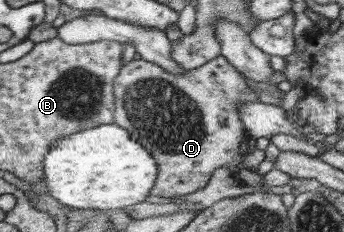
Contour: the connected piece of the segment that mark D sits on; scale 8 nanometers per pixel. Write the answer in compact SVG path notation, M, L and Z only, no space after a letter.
M220 55L198 69L187 70L184 75L172 75L159 64L142 57L130 60L122 66L115 79L115 101L116 123L131 132L131 138L142 143L158 159L159 181L152 189L152 195L170 198L190 195L204 189L218 168L228 166L234 174L244 170L247 151L243 147L248 134L243 116L240 115L240 106L242 102L258 100L244 81L244 74L231 65L226 57Z

